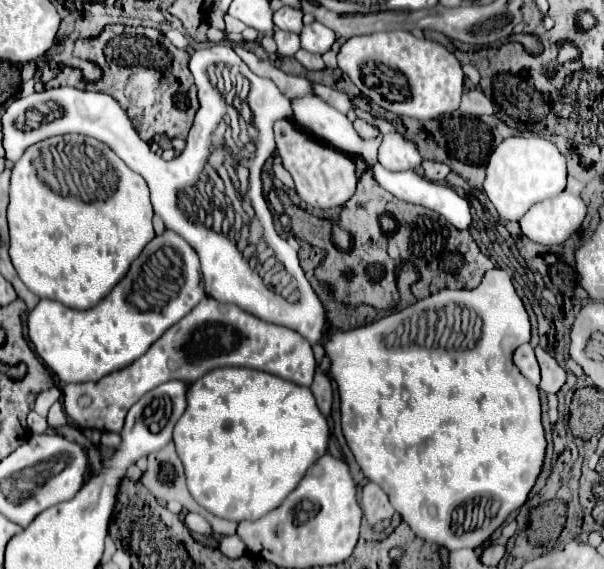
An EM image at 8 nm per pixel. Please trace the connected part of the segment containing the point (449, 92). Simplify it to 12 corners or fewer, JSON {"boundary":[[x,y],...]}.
{"boundary":[[405,30],[349,38],[337,60],[397,116],[459,108],[465,76]]}

